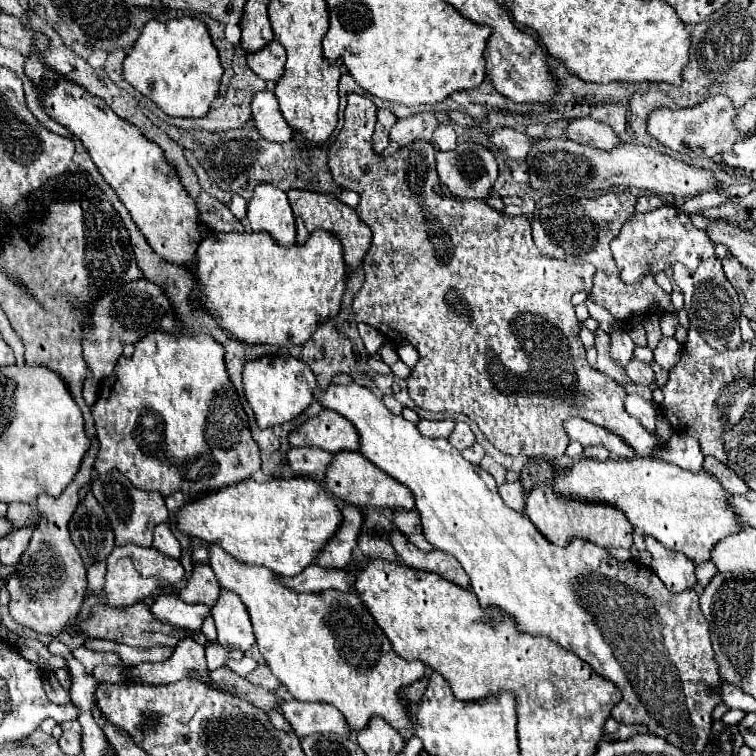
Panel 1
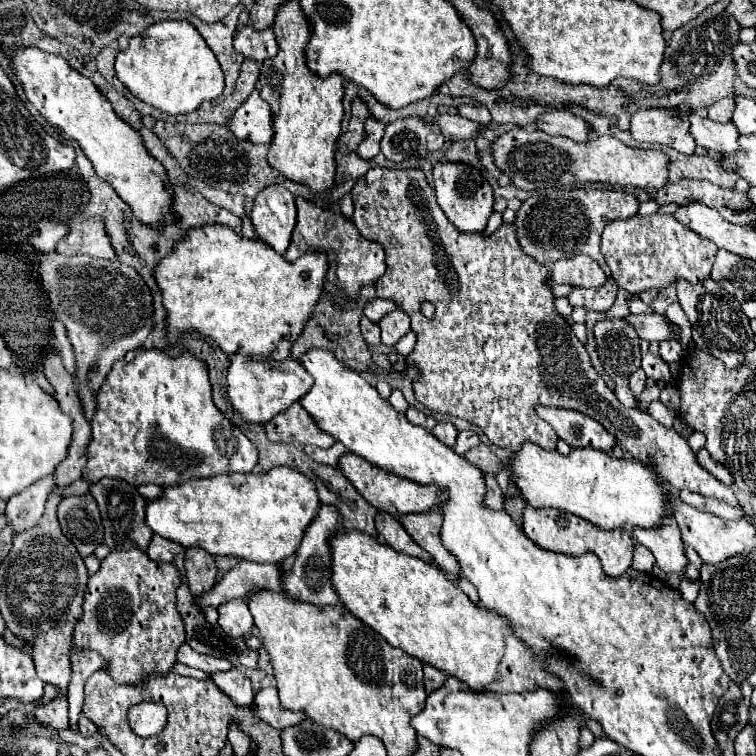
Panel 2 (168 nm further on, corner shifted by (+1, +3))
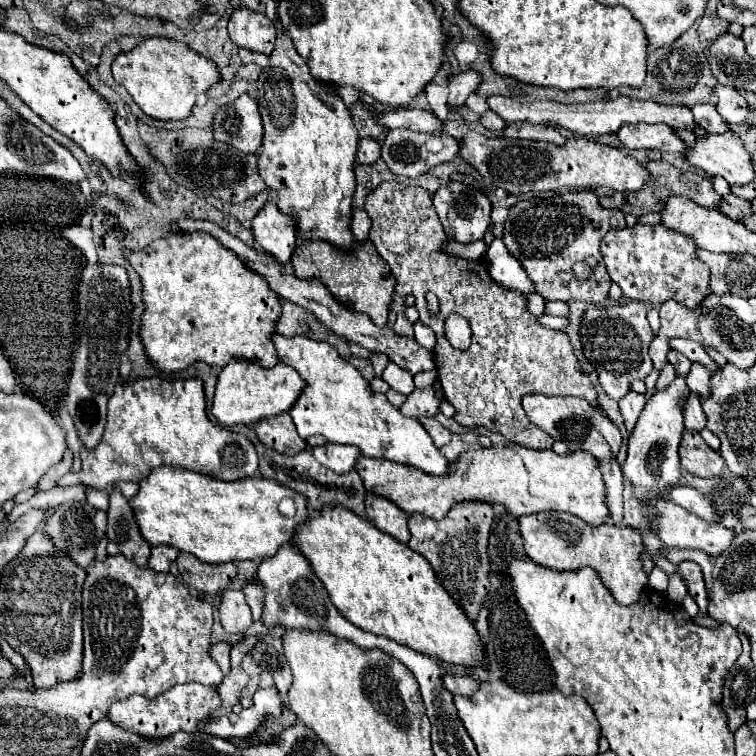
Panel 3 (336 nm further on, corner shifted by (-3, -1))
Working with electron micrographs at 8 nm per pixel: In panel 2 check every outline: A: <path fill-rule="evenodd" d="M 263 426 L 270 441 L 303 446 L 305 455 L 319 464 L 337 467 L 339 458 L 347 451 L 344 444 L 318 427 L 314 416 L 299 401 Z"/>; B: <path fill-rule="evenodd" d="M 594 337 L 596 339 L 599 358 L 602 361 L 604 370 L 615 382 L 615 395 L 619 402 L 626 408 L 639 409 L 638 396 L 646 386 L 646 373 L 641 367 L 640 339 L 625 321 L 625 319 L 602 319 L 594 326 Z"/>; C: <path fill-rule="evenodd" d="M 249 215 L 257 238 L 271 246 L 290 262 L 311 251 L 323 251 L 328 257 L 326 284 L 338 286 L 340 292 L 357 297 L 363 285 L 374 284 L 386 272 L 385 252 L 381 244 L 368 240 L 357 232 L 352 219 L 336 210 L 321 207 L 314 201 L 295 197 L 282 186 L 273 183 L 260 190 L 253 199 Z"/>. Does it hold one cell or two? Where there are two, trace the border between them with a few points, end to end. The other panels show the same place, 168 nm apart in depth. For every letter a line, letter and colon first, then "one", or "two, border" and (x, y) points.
A: two, border (337, 441), (327, 448), (310, 445), (304, 448)
B: two, border (641, 367), (635, 369), (628, 376), (627, 380), (629, 389), (637, 396)
C: two, border (295, 197), (295, 225), (283, 255)

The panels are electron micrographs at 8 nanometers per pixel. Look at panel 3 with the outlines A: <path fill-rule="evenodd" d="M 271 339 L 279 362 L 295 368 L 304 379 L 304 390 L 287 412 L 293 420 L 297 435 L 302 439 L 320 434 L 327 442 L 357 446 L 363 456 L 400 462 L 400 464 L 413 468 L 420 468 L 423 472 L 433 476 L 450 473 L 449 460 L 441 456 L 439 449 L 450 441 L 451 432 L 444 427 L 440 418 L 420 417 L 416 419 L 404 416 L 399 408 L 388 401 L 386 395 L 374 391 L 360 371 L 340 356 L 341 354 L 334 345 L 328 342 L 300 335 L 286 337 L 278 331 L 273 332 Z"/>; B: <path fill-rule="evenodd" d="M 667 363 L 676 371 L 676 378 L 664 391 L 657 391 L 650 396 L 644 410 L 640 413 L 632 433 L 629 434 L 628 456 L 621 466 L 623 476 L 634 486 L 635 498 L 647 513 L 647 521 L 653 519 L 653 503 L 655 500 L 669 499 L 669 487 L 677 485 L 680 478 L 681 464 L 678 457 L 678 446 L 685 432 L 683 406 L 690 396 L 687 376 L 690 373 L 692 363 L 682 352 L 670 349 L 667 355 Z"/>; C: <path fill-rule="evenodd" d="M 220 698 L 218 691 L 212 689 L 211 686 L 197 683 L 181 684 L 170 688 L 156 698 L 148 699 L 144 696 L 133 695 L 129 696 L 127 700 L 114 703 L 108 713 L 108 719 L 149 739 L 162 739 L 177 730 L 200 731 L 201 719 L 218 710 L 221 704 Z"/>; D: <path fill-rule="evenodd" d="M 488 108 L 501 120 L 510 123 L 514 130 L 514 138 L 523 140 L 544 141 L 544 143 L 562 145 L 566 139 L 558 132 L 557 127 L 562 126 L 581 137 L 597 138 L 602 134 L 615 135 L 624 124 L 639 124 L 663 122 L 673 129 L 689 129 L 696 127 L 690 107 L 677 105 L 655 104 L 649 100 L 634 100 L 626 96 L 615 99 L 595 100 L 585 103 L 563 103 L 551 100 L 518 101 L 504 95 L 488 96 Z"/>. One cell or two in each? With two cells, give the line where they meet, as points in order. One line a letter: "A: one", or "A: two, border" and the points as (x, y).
A: two, border (418, 419), (428, 434), (438, 449)
B: one
C: one
D: two, border (510, 123), (544, 123), (556, 127)

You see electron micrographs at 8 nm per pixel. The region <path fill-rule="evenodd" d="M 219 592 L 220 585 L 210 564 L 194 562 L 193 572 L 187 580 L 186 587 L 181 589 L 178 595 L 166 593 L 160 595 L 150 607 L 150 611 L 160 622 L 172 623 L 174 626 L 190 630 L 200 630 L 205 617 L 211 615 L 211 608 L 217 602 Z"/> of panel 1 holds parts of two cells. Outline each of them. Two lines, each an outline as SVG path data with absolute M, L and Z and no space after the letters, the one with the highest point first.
M194 562L193 572L187 580L185 588L181 589L179 598L186 603L204 603L213 606L219 597L220 585L210 564Z
M162 594L156 598L150 607L153 616L160 622L172 623L174 626L200 630L202 623L208 615L211 615L212 606L204 603L186 603L179 598L179 594Z

